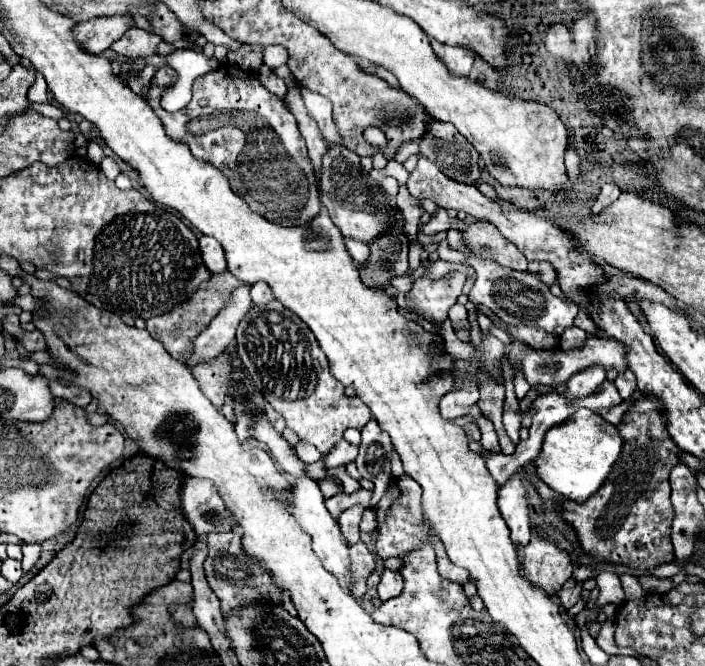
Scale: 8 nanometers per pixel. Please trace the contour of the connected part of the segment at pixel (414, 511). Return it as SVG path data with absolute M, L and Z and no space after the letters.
M409 476L399 478L397 482L393 482L389 486L389 490L385 492L383 500L377 504L375 508L377 514L377 530L379 530L379 538L375 542L375 550L381 558L389 558L389 556L403 556L407 552L411 552L413 548L421 546L423 542L431 542L435 546L437 552L437 564L439 564L439 574L443 574L443 578L451 580L451 582L459 582L465 584L469 580L467 570L455 566L445 552L445 546L441 544L439 536L435 532L431 532L431 528L427 526L427 522L423 522L423 510L421 510L421 486L411 480Z

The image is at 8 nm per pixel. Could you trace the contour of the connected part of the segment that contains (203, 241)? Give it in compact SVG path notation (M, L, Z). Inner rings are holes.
M201 236L199 238L199 248L201 248L201 256L203 256L203 262L207 266L209 272L223 272L227 270L227 262L225 262L225 252L221 248L221 244L211 238L211 236Z

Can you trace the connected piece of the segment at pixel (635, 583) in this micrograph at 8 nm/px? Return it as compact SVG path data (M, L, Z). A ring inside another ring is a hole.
M623 574L619 578L627 600L638 599L645 595L637 578L627 574Z

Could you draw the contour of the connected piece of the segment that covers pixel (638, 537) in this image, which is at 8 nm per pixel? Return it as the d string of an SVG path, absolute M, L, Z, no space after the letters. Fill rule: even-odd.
M641 394L625 412L619 434L623 434L623 454L607 478L607 486L599 494L591 494L587 502L559 502L561 518L575 530L581 548L599 562L625 564L637 570L651 570L673 562L671 522L675 518L669 500L669 472L679 464L681 450L667 434L663 422L663 406L657 398Z

